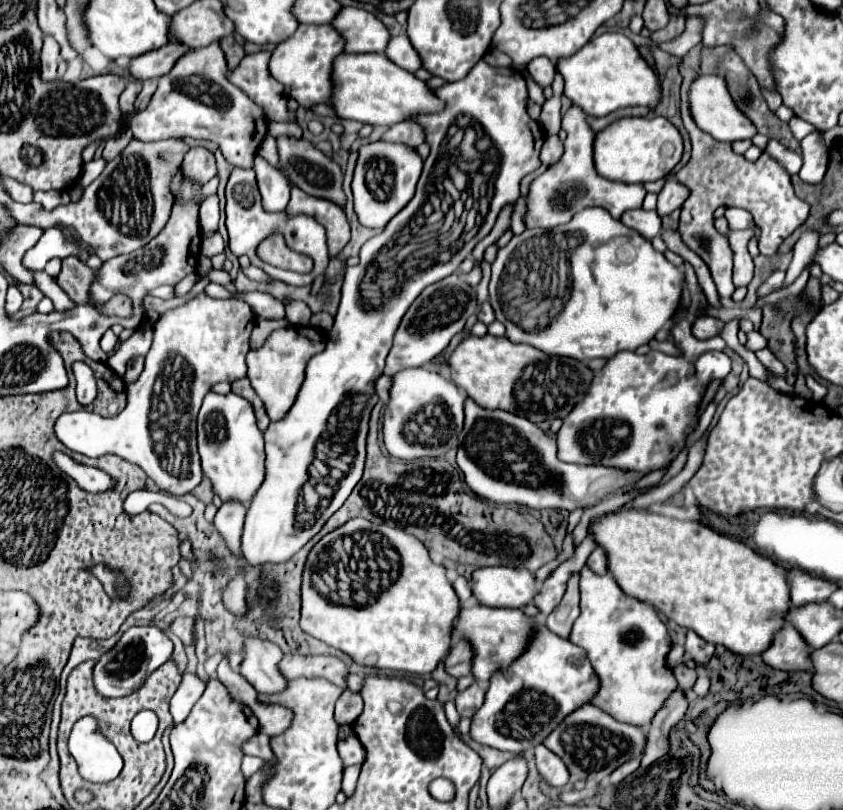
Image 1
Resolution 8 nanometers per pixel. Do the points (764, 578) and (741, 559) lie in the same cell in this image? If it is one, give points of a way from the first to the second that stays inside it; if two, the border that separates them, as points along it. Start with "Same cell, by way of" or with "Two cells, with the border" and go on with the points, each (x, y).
Same cell, by way of (757, 564)

